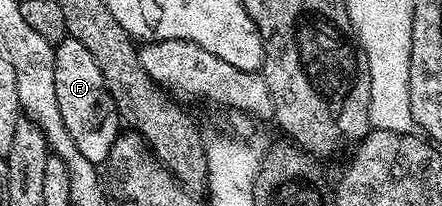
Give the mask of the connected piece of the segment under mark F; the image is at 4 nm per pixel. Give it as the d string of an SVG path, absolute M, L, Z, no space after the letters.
M68 36L55 46L53 84L57 88L61 120L65 120L65 128L69 128L69 136L73 136L73 144L77 144L81 156L96 164L106 163L113 144L119 139L121 119L105 84L105 76L101 76L101 68L97 68L97 60L93 60L81 40Z

